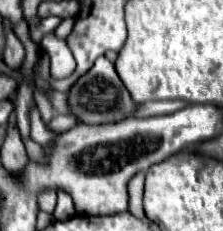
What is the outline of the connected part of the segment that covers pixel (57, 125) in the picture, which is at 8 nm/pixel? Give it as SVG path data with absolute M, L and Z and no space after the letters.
M57 115L57 117L53 117L53 121L49 123L49 127L51 127L53 131L67 131L67 129L73 129L75 125L79 125L79 121L77 121L75 117L71 117L71 115Z

